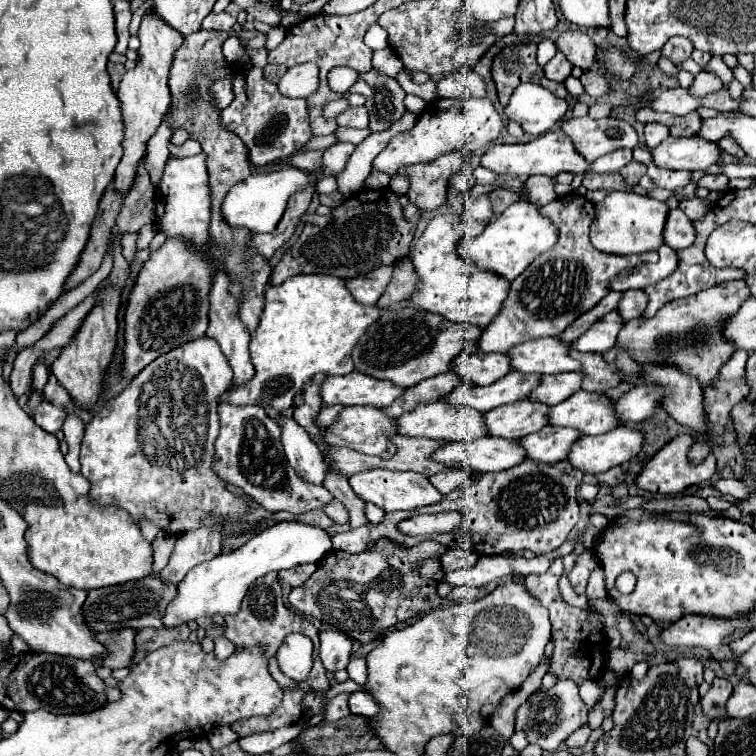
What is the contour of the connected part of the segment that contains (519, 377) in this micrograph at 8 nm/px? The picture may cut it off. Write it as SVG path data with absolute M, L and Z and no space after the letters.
M510 372L498 382L490 386L458 386L452 390L444 400L450 404L462 404L462 406L472 406L476 410L488 412L496 406L516 402L522 398L528 398L528 394L540 384L540 376L528 376L528 374L516 374Z

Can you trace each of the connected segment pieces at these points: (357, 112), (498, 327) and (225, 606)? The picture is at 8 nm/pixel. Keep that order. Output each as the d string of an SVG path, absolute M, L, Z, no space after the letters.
M350 106L346 112L342 112L338 118L336 118L338 126L352 126L352 128L368 128L368 110L364 106L360 108L354 108Z
M566 194L542 208L542 214L548 216L560 228L558 244L540 254L516 280L512 280L510 294L504 300L500 314L484 328L478 350L482 352L508 352L516 342L528 342L532 338L560 336L576 318L592 310L606 294L610 294L610 280L616 278L622 270L636 268L640 264L656 262L658 252L614 256L596 250L590 242L590 224L594 218L594 204L578 194Z
M298 520L276 522L274 526L256 534L240 550L234 550L230 554L220 554L214 560L196 566L184 578L184 582L178 584L178 596L170 602L170 606L164 614L164 624L166 624L166 628L172 628L172 626L186 624L186 622L202 618L202 616L236 614L240 608L240 602L246 594L246 588L256 578L260 578L272 570L278 572L278 570L306 564L306 562L320 562L330 550L332 550L330 536L320 526L304 524Z

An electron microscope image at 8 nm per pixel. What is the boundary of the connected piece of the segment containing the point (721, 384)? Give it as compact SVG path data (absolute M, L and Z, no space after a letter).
M737 349L730 362L720 370L718 378L704 386L704 410L706 420L710 420L716 428L716 434L724 432L726 418L736 402L740 402L746 394L746 382L744 382L744 366L748 360L748 352Z

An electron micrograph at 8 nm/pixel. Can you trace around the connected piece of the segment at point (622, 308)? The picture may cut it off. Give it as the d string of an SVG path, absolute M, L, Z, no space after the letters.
M628 290L624 292L618 304L618 312L622 314L624 322L628 322L632 318L640 318L646 306L648 306L648 294L644 294L644 290Z

